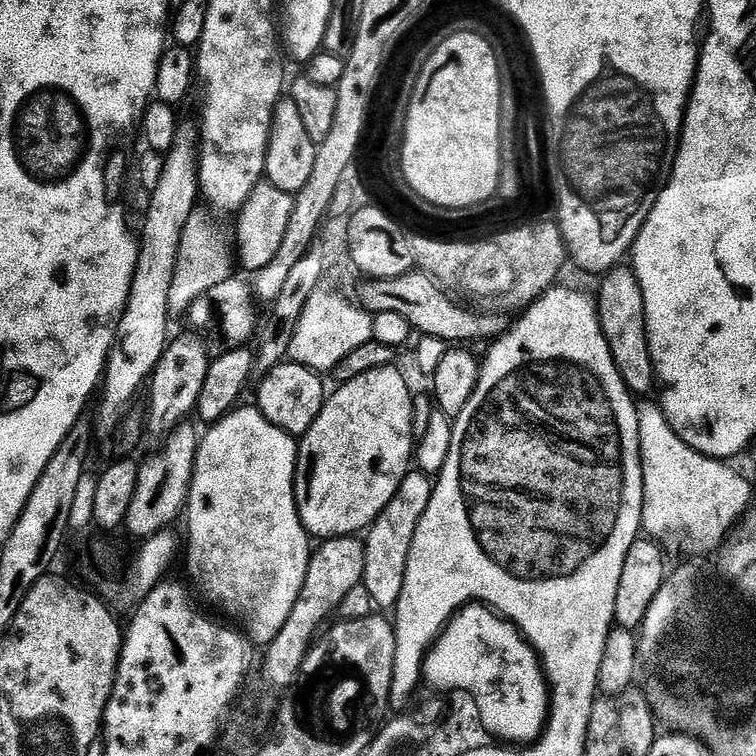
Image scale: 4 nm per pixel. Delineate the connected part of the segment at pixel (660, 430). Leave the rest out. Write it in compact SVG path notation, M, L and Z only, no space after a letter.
M653 402L645 408L643 405L639 413L640 461L644 467L643 531L657 542L673 540L684 548L697 548L700 552L708 552L716 547L719 549L729 539L728 531L732 527L735 529L745 513L749 511L748 503L752 500L751 482L744 476L735 476L731 466L728 465L731 463L714 456L703 456L698 450L682 442L682 438L678 438L678 434L664 417L663 407L659 403Z

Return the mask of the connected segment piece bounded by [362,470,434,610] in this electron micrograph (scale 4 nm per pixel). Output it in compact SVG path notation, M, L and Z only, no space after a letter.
M410 470L406 474L406 478L402 478L402 486L398 486L398 494L394 494L394 498L390 498L386 510L382 510L380 517L372 523L371 528L367 529L366 537L368 536L368 540L363 541L364 579L362 588L363 591L368 591L369 598L380 608L395 609L398 598L402 594L402 586L406 578L406 562L410 558L410 546L414 542L418 522L422 522L422 514L426 514L426 506L430 506L433 487L433 477L427 476L419 470Z

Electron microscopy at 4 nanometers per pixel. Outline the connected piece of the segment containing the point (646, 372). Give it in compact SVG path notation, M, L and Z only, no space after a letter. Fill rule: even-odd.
M617 266L603 273L600 293L595 293L596 309L606 338L614 366L633 397L641 398L657 383L656 365L652 363L648 331L646 330L646 306L642 302L642 292L631 267Z

